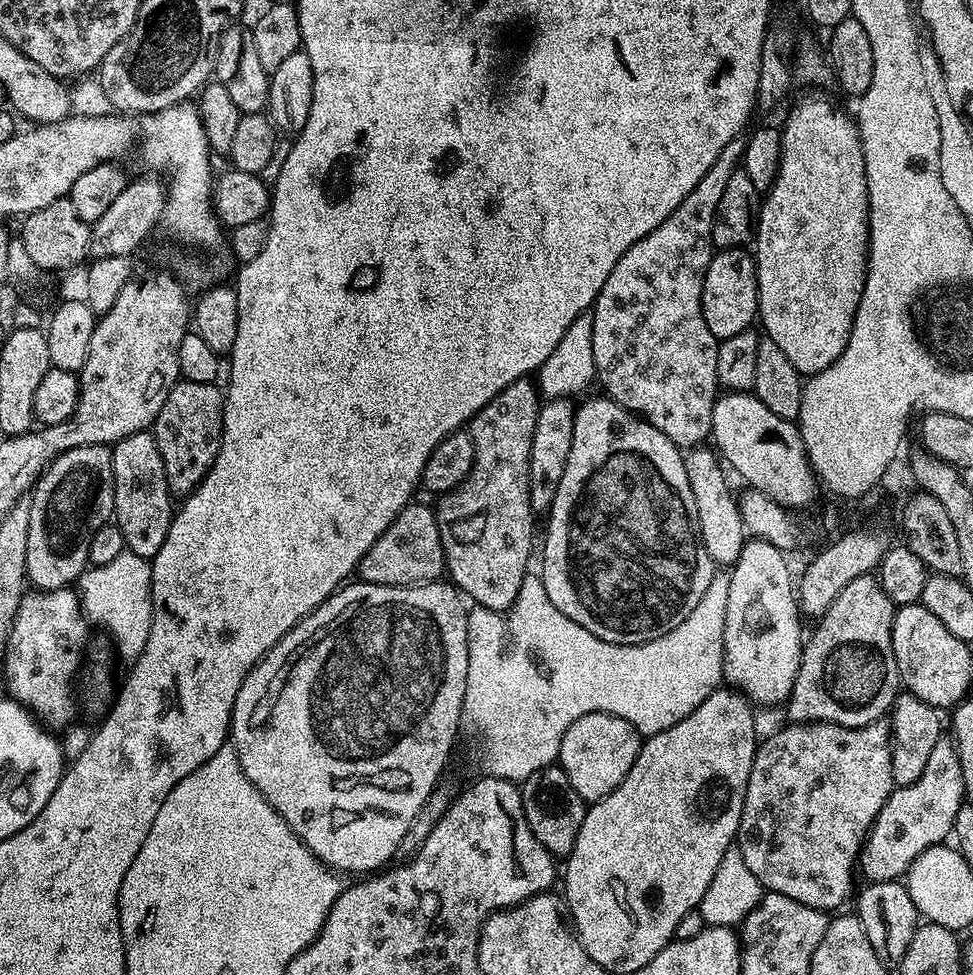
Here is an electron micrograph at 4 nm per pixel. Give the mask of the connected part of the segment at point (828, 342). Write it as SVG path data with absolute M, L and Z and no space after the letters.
M808 90L804 97L793 106L784 120L784 128L780 132L780 168L776 171L776 180L763 197L760 206L760 219L756 222L756 238L754 255L756 258L756 277L758 278L758 294L760 295L759 323L764 323L763 331L767 339L778 342L779 348L794 362L801 374L815 374L826 370L846 350L852 323L858 310L858 302L862 298L864 277L868 275L868 183L866 174L868 165L862 146L857 121L852 121L824 90Z

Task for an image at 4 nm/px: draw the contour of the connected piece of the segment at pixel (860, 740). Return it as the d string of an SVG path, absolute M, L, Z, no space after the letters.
M887 719L875 720L861 728L847 728L837 724L798 724L791 723L788 727L759 741L756 745L756 757L750 770L750 782L746 786L746 798L742 806L742 818L738 822L735 847L742 850L742 858L746 858L746 866L760 885L769 892L786 894L786 898L794 898L794 902L802 902L806 906L814 906L818 910L831 913L832 908L840 908L848 900L852 892L852 875L858 872L858 861L864 842L872 823L878 818L878 810L886 806L886 798L890 798L894 787L892 779L892 730Z

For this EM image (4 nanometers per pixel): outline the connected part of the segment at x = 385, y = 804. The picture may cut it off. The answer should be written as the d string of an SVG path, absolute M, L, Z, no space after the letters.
M353 582L345 583L339 590L333 592L330 599L319 604L305 620L299 620L297 624L264 655L264 659L259 660L256 666L250 670L250 674L242 682L242 686L238 690L238 698L234 702L232 723L230 725L230 740L231 743L236 745L236 753L242 762L242 770L246 774L246 778L250 778L250 782L254 782L254 786L266 798L266 802L270 802L270 806L274 806L274 810L278 810L278 814L292 827L294 834L322 863L328 865L329 868L340 874L345 874L344 872L364 872L360 874L372 874L377 870L383 869L385 865L389 863L387 860L390 859L391 856L395 857L397 853L399 853L402 837L405 836L406 830L410 830L410 822L414 822L414 818L422 810L422 806L427 802L428 796L433 788L437 787L439 780L436 779L439 778L440 771L443 770L444 763L447 762L448 755L452 752L452 743L458 740L458 733L461 731L460 711L462 710L462 704L460 703L460 690L462 688L462 652L468 647L468 639L466 638L466 630L468 629L468 608L466 607L465 597L462 595L460 589L451 582L433 582L406 588L382 586L381 584L366 584L363 582L352 583Z

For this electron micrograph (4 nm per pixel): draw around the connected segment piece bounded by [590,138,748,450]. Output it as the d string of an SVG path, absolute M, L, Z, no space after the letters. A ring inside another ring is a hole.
M737 138L722 146L722 154L714 158L714 166L702 174L702 182L682 198L682 202L650 235L634 242L634 246L618 258L614 270L610 270L610 278L606 278L590 309L596 380L604 383L603 391L608 399L617 400L627 412L634 412L640 419L650 422L650 426L666 434L666 438L681 450L703 445L712 435L712 411L718 395L716 379L720 341L706 330L706 326L704 330L694 330L692 324L696 324L694 320L700 307L688 302L688 298L694 296L688 292L702 292L704 289L706 270L714 255L712 231L718 202L722 202L730 176L741 167L747 145L747 139ZM672 320L678 320L680 330L672 330Z

